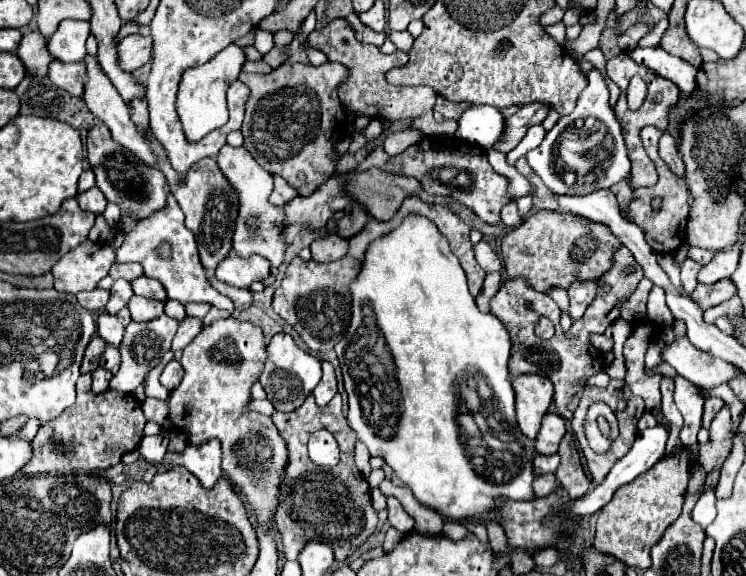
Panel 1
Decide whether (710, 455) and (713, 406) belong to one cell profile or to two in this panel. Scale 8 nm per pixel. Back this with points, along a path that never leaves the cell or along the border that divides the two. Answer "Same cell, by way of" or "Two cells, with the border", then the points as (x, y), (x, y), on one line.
Two cells, with the border (708, 430), (711, 428), (711, 423), (713, 422), (715, 415), (717, 415), (717, 413), (719, 413), (719, 411), (721, 411), (721, 409), (726, 404)

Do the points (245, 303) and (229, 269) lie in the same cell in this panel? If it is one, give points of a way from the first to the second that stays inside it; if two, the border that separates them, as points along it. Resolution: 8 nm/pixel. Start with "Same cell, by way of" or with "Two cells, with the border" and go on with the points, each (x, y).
Two cells, with the border (214, 274), (217, 276), (217, 279), (219, 279), (219, 281), (222, 281), (227, 285), (239, 289), (250, 290)

